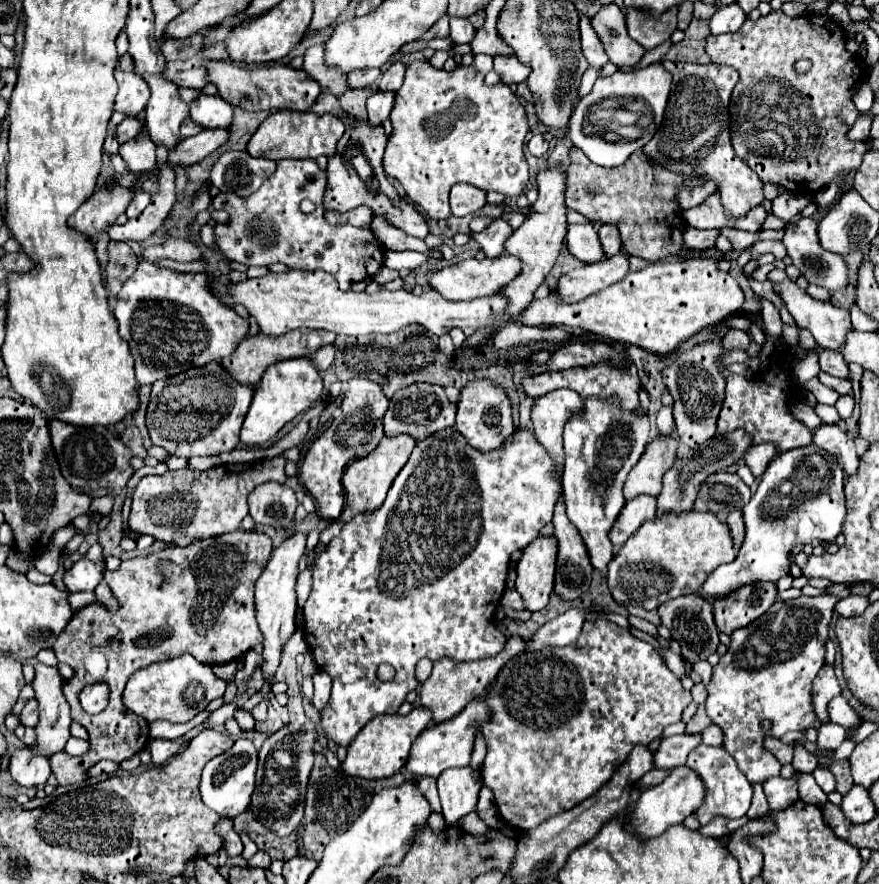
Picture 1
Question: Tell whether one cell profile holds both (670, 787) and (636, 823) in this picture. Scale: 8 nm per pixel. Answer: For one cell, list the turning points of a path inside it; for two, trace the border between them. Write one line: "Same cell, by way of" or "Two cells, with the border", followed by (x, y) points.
Same cell, by way of (653, 806)

